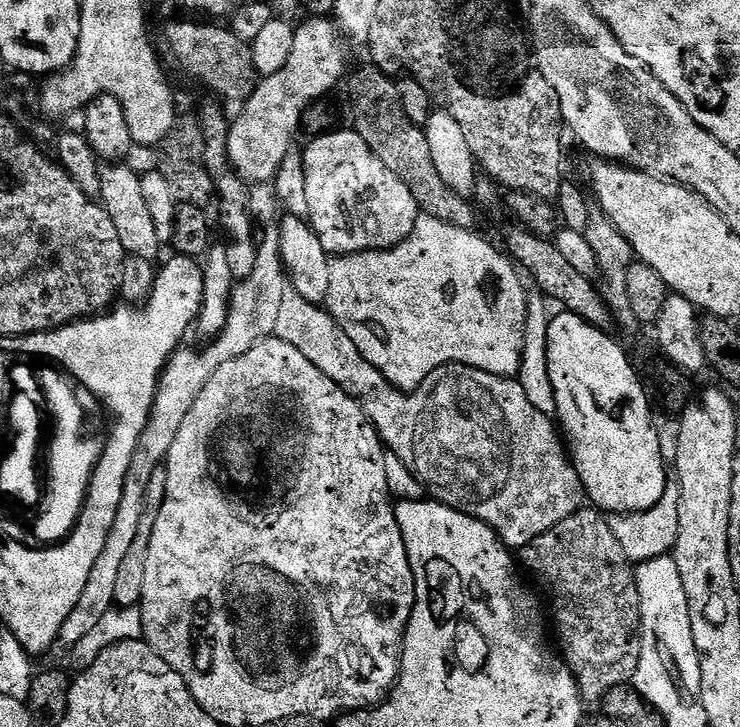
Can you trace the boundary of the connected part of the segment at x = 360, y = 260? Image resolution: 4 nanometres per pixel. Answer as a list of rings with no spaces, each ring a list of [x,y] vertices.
[[[421,214],[414,230],[398,246],[332,260],[328,313],[358,346],[358,354],[401,392],[416,391],[434,370],[447,364],[465,364],[505,378],[519,377],[529,293],[524,292],[525,281],[517,265],[499,247],[476,234],[473,229],[460,229]]]

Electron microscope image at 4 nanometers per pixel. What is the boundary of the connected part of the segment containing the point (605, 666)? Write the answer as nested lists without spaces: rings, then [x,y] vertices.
[[[592,506],[579,508],[577,512],[570,514],[570,518],[558,522],[558,526],[546,530],[546,534],[534,538],[534,542],[530,542],[526,547],[519,549],[518,560],[523,567],[525,564],[540,579],[541,586],[548,591],[548,596],[552,599],[552,612],[550,608],[550,616],[551,619],[552,616],[556,619],[556,636],[560,639],[558,648],[564,657],[564,663],[572,671],[572,677],[576,679],[576,685],[578,686],[580,695],[584,697],[585,701],[603,701],[604,695],[611,688],[629,683],[635,677],[636,671],[638,670],[638,662],[640,661],[640,637],[642,635],[640,631],[640,595],[638,594],[638,586],[636,585],[634,565],[632,561],[626,558],[626,554],[622,554],[622,546],[618,546],[618,538],[614,538],[614,530],[610,530],[605,513]]]

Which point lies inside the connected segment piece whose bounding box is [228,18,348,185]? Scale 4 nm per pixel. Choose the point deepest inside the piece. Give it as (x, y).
(259, 138)

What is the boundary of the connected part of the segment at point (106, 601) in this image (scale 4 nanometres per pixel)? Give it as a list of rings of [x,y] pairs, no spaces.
[[[272,234],[259,241],[258,262],[250,278],[239,281],[232,289],[232,301],[228,307],[226,326],[216,337],[203,345],[201,352],[172,353],[168,365],[160,376],[160,385],[156,388],[154,406],[150,410],[150,418],[146,422],[146,430],[142,430],[142,438],[138,438],[138,446],[134,450],[134,458],[130,458],[130,470],[126,470],[126,486],[122,486],[122,503],[118,505],[118,515],[114,518],[114,527],[110,529],[110,538],[106,538],[106,546],[102,546],[102,554],[98,554],[98,562],[94,562],[94,570],[90,570],[90,578],[86,578],[86,586],[82,589],[82,598],[70,610],[66,622],[62,622],[59,643],[65,646],[77,644],[90,629],[96,625],[116,604],[118,590],[118,574],[122,570],[122,562],[134,537],[138,535],[138,525],[142,522],[142,510],[146,506],[146,490],[150,490],[150,478],[154,478],[154,470],[158,470],[167,461],[170,446],[174,446],[174,438],[178,438],[178,430],[182,430],[182,422],[186,422],[186,414],[190,414],[190,406],[202,394],[202,386],[210,382],[214,370],[218,366],[226,366],[230,358],[238,358],[246,354],[258,342],[269,339],[278,326],[278,313],[282,307],[282,298],[290,291],[290,281],[284,270],[284,258],[280,253],[279,235]]]

